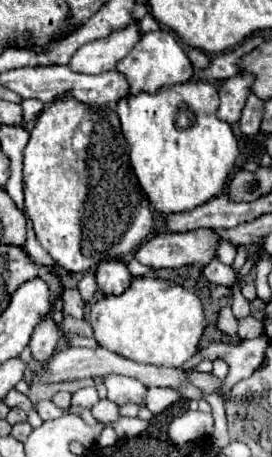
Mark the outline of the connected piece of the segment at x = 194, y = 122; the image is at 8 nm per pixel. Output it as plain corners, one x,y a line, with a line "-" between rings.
188,80
184,84
160,88
156,94
140,92
136,96
124,96
118,102
116,112
122,122
122,134
130,144
132,168
148,200
158,212
176,214
194,210
196,206
218,196
218,192
224,188
226,178
238,158
238,138
234,136
232,126
216,116
218,104
218,88
202,80

